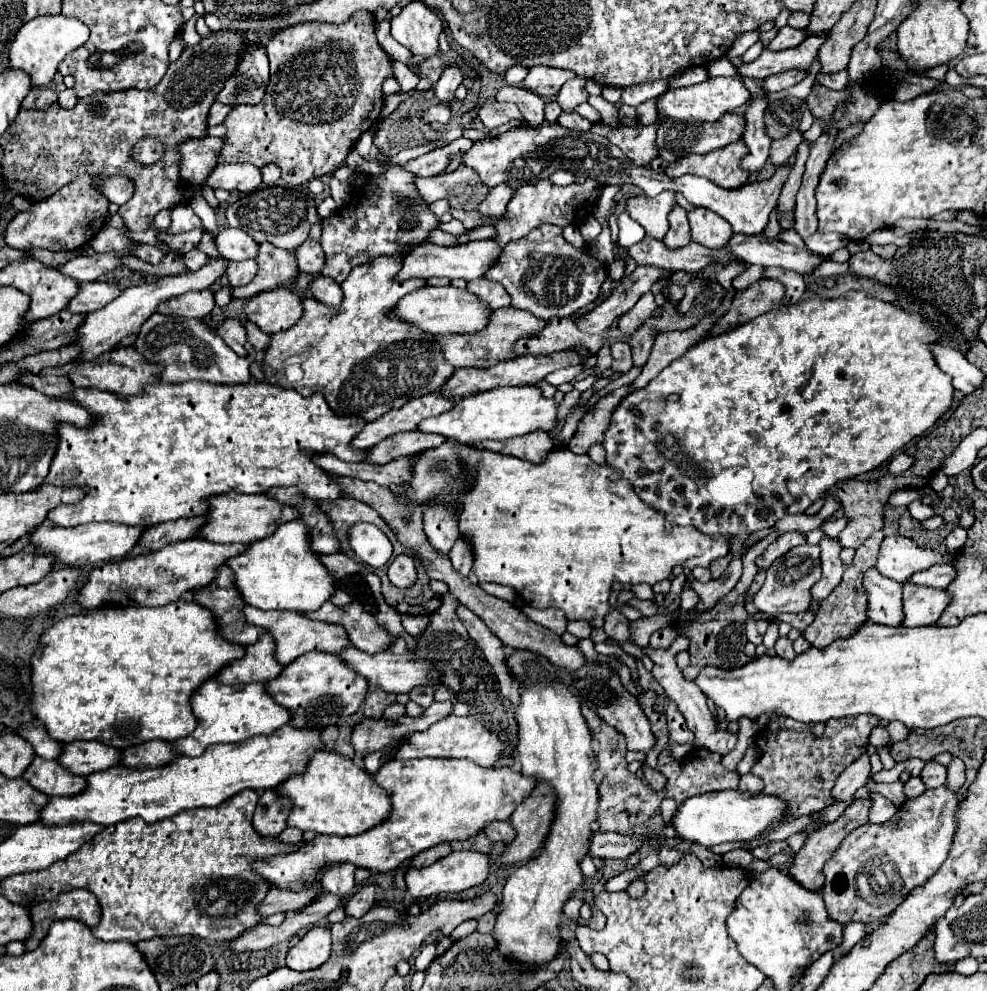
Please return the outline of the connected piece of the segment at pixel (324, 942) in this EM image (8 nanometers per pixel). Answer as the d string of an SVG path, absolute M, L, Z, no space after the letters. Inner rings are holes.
M314 925L286 955L290 969L308 971L326 963L330 957L330 929Z

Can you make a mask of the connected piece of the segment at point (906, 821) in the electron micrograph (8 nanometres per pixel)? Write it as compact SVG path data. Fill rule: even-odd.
M942 785L938 789L926 789L916 799L908 799L896 811L894 821L890 819L882 825L866 823L866 825L854 829L842 841L842 845L838 847L834 857L824 867L826 883L822 887L822 895L824 895L828 915L842 925L846 925L850 921L874 923L880 917L890 915L912 893L912 889L924 885L948 857L952 839L956 835L956 811L960 809L960 803L962 803L962 799L958 797L958 793L952 791L948 785Z

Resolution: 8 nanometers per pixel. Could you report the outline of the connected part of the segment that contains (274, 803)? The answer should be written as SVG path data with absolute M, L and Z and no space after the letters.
M264 791L256 805L252 825L262 837L276 837L284 831L290 809L292 805L288 799L276 795L274 791Z

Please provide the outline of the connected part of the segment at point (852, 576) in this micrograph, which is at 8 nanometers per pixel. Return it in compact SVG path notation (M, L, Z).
M876 531L874 535L870 535L870 539L866 539L858 549L856 549L856 555L854 555L854 561L850 567L846 567L844 571L844 577L842 577L842 583L832 591L832 595L828 595L822 603L820 603L820 611L814 619L814 623L802 633L814 647L826 647L830 645L832 641L840 639L840 637L848 637L860 623L866 621L866 593L862 589L862 573L868 569L868 567L874 567L876 563L876 555L878 555L878 547L882 543L882 531Z

